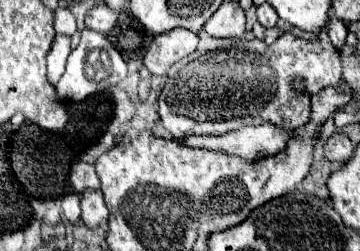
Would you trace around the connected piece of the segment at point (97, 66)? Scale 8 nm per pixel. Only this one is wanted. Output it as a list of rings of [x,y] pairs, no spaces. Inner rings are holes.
[[[84,29],[82,31],[82,37],[80,37],[80,43],[78,43],[78,47],[70,53],[70,57],[67,59],[66,71],[64,71],[64,77],[60,79],[60,83],[58,83],[58,87],[56,87],[57,94],[60,99],[66,99],[66,101],[73,101],[74,103],[79,103],[84,101],[84,99],[90,97],[92,93],[98,93],[98,91],[102,91],[102,89],[106,89],[106,87],[112,87],[112,85],[116,85],[116,83],[122,83],[124,79],[128,79],[128,77],[136,77],[138,81],[136,81],[136,95],[128,95],[128,99],[131,102],[135,102],[135,106],[140,102],[139,97],[137,97],[137,89],[140,82],[140,76],[138,72],[129,74],[126,78],[126,61],[122,59],[122,55],[114,49],[114,45],[102,35],[102,33],[98,33],[98,31],[92,31],[92,29]],[[88,43],[94,43],[94,47],[92,47],[92,53],[88,55]]]

